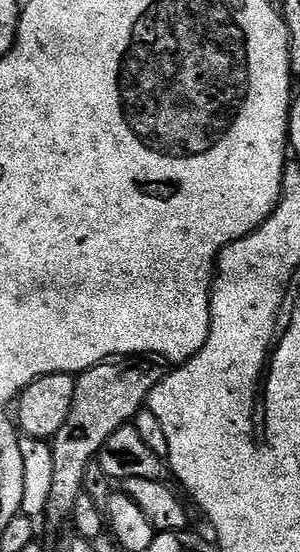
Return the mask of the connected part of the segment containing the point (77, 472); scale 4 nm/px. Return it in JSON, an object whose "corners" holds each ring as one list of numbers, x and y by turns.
{"corners":[[120,358,115,362,97,364,96,367,76,376,74,406,70,406,70,415,66,417,62,430,58,430,58,434,50,441,54,454,54,482,50,485,50,502,46,502,44,511,46,520,52,524,65,525,71,521,74,502,78,502,78,498,84,495,86,470,97,459,103,443,120,427,131,425,135,421,136,416,147,405,150,390,154,390,154,386,158,386,158,382,162,382,162,378,167,376,169,371,169,365,159,358]]}

